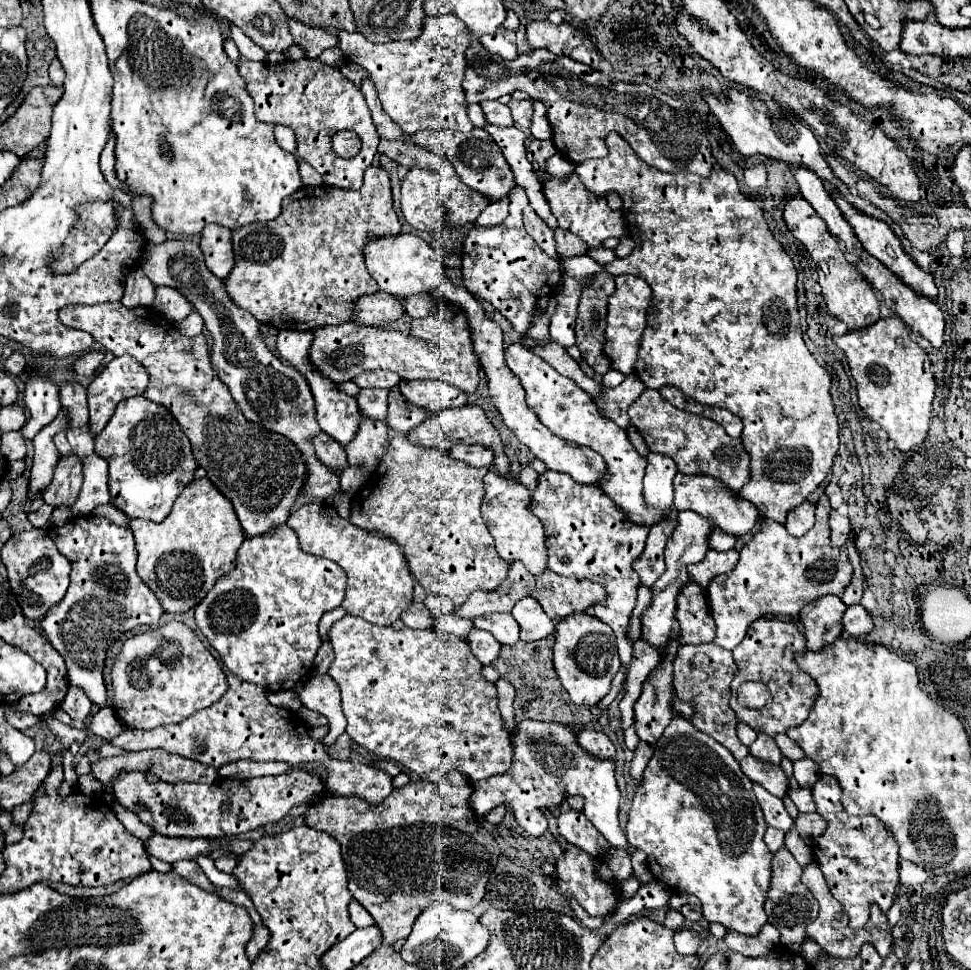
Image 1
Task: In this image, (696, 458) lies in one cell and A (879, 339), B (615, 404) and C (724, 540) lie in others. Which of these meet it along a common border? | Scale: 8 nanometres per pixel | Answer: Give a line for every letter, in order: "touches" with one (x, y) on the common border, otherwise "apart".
A: apart
B: touches (631, 404)
C: apart

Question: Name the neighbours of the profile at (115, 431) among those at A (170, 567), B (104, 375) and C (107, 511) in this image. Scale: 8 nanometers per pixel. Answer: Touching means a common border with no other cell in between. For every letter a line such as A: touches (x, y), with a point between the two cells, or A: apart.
A: touches (170, 509)
B: touches (114, 411)
C: touches (120, 510)

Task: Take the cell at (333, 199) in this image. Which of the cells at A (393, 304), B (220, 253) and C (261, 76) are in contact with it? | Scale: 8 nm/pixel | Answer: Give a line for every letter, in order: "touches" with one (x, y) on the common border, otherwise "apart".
A: touches (358, 299)
B: touches (233, 254)
C: touches (349, 189)

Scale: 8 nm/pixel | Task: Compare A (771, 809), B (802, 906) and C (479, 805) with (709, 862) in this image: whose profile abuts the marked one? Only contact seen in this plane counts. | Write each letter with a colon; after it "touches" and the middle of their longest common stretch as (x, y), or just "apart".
A: touches (759, 805)
B: touches (768, 889)
C: touches (626, 837)

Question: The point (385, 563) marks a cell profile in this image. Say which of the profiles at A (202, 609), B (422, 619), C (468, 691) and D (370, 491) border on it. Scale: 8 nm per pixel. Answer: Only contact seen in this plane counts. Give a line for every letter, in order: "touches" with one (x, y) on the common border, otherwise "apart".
A: touches (321, 556)
B: touches (406, 609)
C: touches (368, 621)
D: touches (404, 555)

